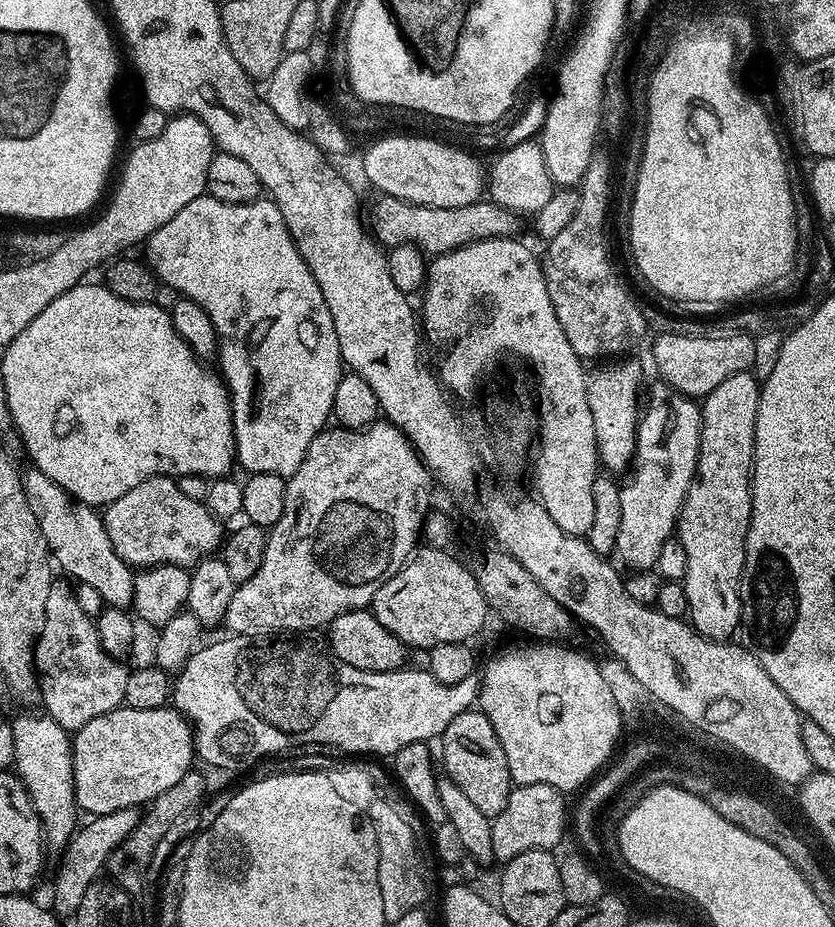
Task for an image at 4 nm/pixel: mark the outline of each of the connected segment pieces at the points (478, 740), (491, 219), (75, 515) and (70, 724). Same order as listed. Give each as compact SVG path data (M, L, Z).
M479 710L458 714L458 718L454 718L454 722L450 722L450 726L446 726L446 730L438 737L439 744L438 756L440 760L444 759L444 768L448 771L445 772L447 779L455 782L466 793L466 798L470 798L470 802L474 802L474 806L482 810L482 814L486 814L489 818L498 815L502 806L506 806L508 795L512 793L514 785L510 766L506 762L506 750L502 750L502 742L498 742L498 734L494 734L490 718L486 718L486 714Z
M397 196L375 197L372 204L372 224L370 220L370 232L377 244L385 249L399 248L402 244L410 244L420 249L429 257L435 258L444 252L452 252L463 244L469 244L475 240L486 238L498 238L499 236L515 237L520 228L521 217L511 212L509 208L503 208L491 198L481 198L466 206L454 206L453 208L435 208L434 206L422 206L411 204L405 200L399 200Z
M28 466L22 472L22 486L26 490L26 502L38 518L38 526L48 543L51 559L64 572L73 572L76 580L92 586L101 594L105 605L112 608L131 609L134 582L133 569L114 550L106 534L103 515L93 505L75 500L54 478L46 478L42 470Z
M60 582L53 583L50 595L46 598L46 622L42 626L40 641L36 644L36 670L40 682L39 703L44 704L43 711L58 726L75 730L86 726L90 718L98 718L110 710L124 704L126 682L129 669L123 668L121 661L115 656L106 654L96 633L93 617L86 615L78 606L73 589Z

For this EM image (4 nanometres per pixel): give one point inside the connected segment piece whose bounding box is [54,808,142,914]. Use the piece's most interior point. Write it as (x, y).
(90, 847)

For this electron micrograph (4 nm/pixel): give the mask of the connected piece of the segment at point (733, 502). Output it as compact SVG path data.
M751 371L739 372L722 386L714 386L700 404L700 453L696 477L684 499L675 535L686 546L686 574L682 581L688 599L688 616L696 631L708 640L731 641L742 624L740 579L744 573L744 547L752 517L752 455L758 418L761 381Z

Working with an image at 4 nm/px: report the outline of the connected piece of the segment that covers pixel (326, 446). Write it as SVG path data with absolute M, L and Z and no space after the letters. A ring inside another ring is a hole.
M376 422L363 430L337 430L338 432L331 432L331 430L325 430L320 432L314 438L314 442L310 442L310 450L306 450L306 458L302 458L302 466L298 466L298 470L293 476L287 477L286 480L286 506L282 506L282 518L278 518L278 522L270 529L267 529L268 541L266 542L266 554L264 555L264 561L262 566L258 566L258 572L254 574L254 578L250 578L246 582L236 585L236 593L230 598L228 603L228 609L224 615L222 621L223 627L228 627L227 631L232 634L247 634L250 632L310 632L313 630L323 629L325 626L332 623L332 619L338 614L346 614L347 612L353 612L359 608L367 609L372 603L372 599L378 594L380 587L389 580L389 578L396 573L408 561L408 557L416 551L418 547L418 541L422 536L422 525L430 511L430 505L428 505L428 495L431 494L432 488L434 489L434 477L431 470L427 468L421 460L420 455L416 452L416 447L412 445L411 440L405 436L404 431L399 427L389 422Z

